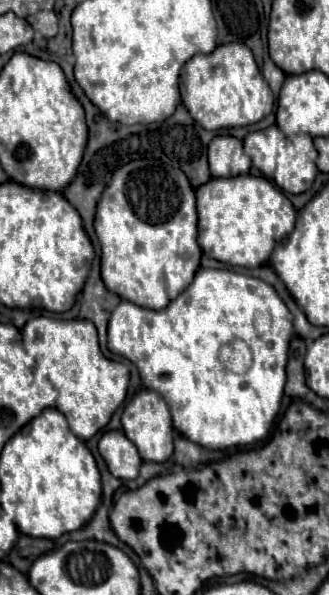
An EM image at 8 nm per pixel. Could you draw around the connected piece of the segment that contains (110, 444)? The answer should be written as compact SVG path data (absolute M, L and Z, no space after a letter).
M108 431L102 435L100 443L98 443L98 451L102 455L102 459L108 465L108 471L118 477L118 479L136 479L138 477L138 469L142 459L138 457L138 449L134 449L134 443L122 433L122 431Z

